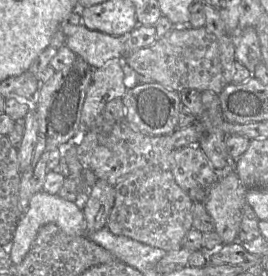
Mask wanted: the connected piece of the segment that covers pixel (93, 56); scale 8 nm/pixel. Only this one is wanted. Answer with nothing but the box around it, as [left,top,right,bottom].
[65,24,125,69]

